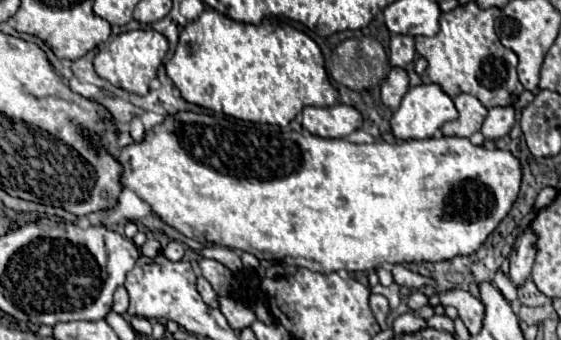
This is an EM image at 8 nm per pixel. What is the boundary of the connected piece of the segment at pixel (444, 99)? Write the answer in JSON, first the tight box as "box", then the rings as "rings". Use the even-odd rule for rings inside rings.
{"box":[391,84,457,140],"rings":[[[421,84],[403,96],[399,110],[391,118],[391,132],[397,140],[429,138],[443,122],[455,118],[457,108],[453,100],[437,84]]]}

